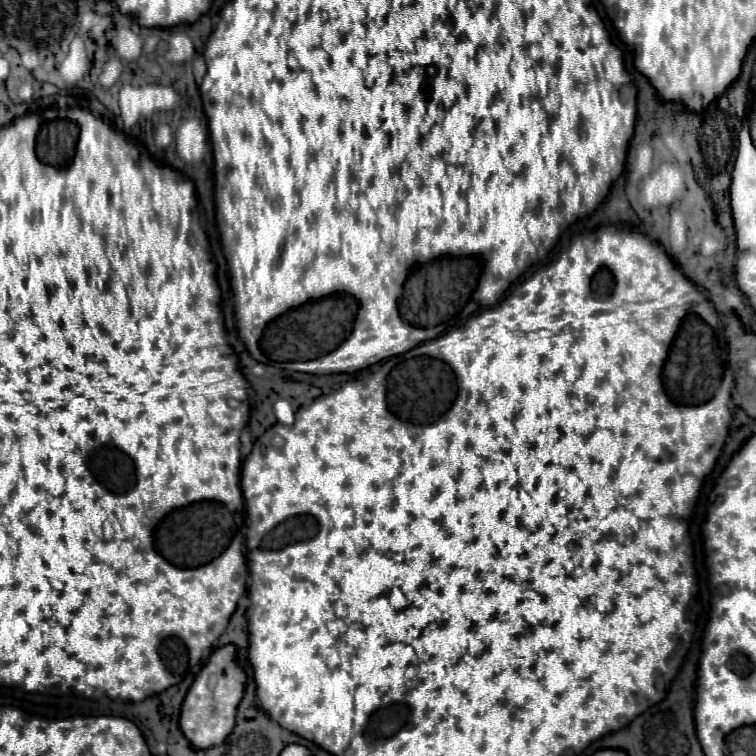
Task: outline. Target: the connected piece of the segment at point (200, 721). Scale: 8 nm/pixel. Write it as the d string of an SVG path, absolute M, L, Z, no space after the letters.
M225 645L217 651L213 651L207 665L195 677L195 681L181 705L179 727L193 749L205 751L205 749L211 749L225 741L225 737L231 733L231 729L235 725L235 711L237 711L237 703L241 701L243 689L245 689L245 673L235 663L235 647Z

